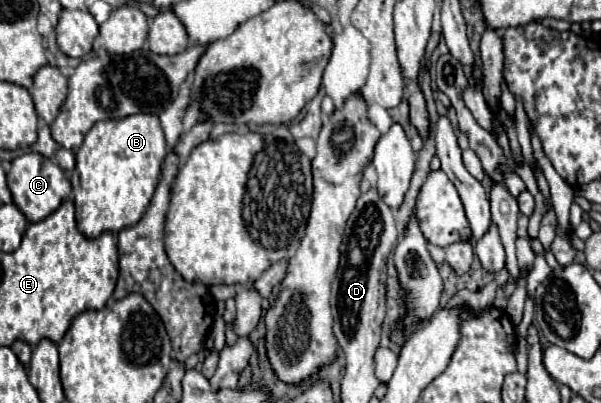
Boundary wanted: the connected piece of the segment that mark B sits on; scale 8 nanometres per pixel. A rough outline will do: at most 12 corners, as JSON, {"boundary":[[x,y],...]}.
{"boundary":[[157,115],[95,123],[71,177],[81,235],[133,227],[167,145]]}

